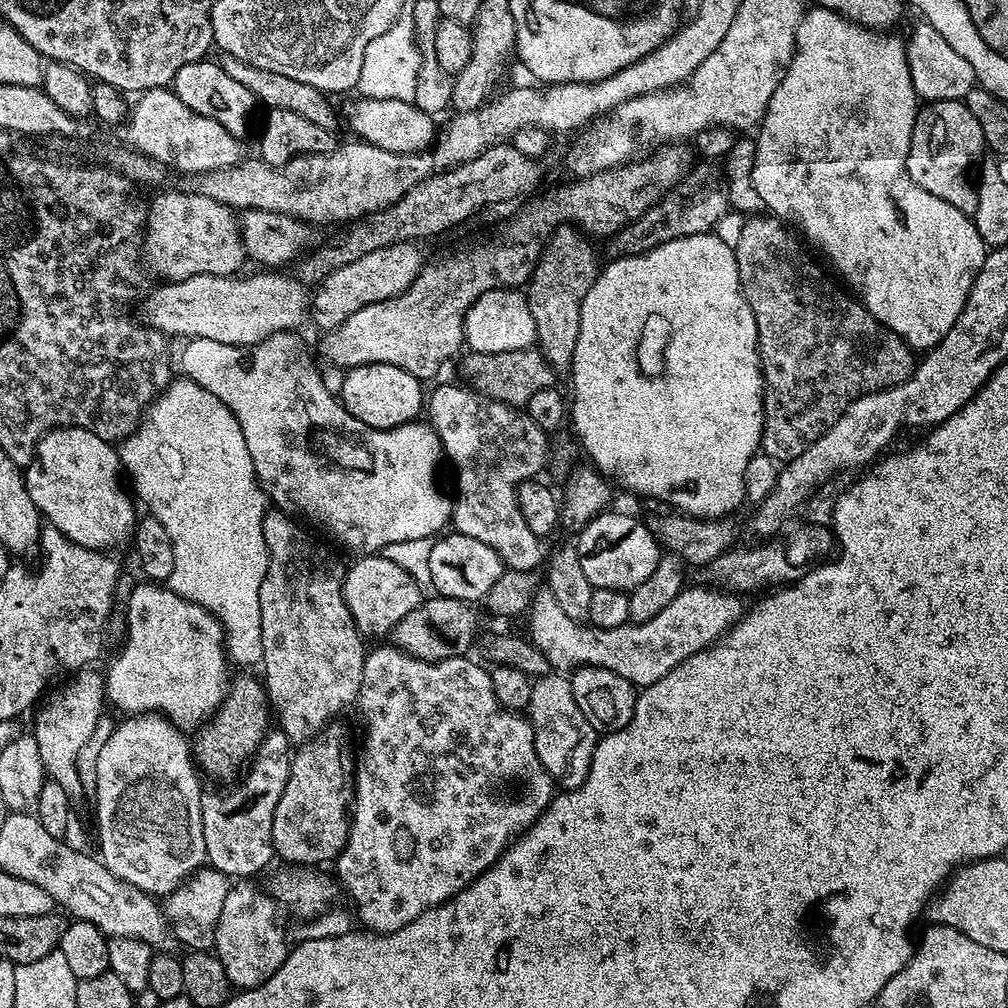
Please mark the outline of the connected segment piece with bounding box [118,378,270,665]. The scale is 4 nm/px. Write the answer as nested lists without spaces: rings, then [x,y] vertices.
[[[176,378],[145,408],[139,424],[122,441],[118,451],[120,467],[130,488],[132,483],[131,491],[138,500],[140,495],[139,503],[144,503],[150,515],[158,518],[158,522],[166,526],[166,534],[170,534],[174,546],[174,574],[170,574],[166,587],[202,606],[219,620],[224,627],[226,651],[233,665],[259,665],[263,658],[259,591],[268,569],[264,513],[269,511],[270,504],[265,489],[256,478],[242,426],[238,426],[232,411],[218,402],[214,394],[202,390],[202,386],[193,380]]]

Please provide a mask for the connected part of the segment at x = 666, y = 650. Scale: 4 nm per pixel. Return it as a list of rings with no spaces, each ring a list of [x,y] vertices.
[[[712,586],[685,587],[684,591],[658,614],[658,618],[650,618],[650,622],[633,624],[631,622],[622,626],[614,626],[614,630],[593,628],[579,620],[566,618],[562,606],[554,598],[554,594],[547,590],[537,591],[533,598],[531,608],[540,612],[540,628],[536,632],[534,614],[526,614],[527,639],[538,642],[538,650],[546,657],[549,665],[556,670],[575,670],[583,665],[598,666],[606,670],[614,670],[614,674],[622,674],[631,684],[647,686],[658,682],[674,666],[686,662],[703,648],[717,643],[725,632],[729,632],[740,620],[746,611],[739,595]]]

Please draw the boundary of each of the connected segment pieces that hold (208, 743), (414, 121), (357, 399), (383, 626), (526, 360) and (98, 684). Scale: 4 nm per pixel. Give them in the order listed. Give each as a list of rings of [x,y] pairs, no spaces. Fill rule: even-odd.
[[[240,676],[237,680],[235,677],[231,681],[228,695],[224,697],[224,703],[220,705],[212,719],[195,733],[194,760],[205,777],[208,775],[216,780],[229,779],[228,781],[239,777],[269,731],[268,695],[265,692],[265,685],[257,677],[256,680],[252,676]]]
[[[373,96],[355,99],[342,108],[342,116],[363,143],[382,146],[382,150],[391,152],[423,152],[432,147],[438,135],[438,124],[432,121],[435,120],[433,113],[424,112],[411,100]]]
[[[367,364],[347,369],[343,373],[344,385],[338,388],[338,399],[345,410],[358,422],[371,428],[397,428],[411,424],[421,415],[426,404],[422,381],[406,370],[389,364]]]
[[[366,554],[359,557],[352,568],[345,571],[343,594],[345,604],[356,623],[357,629],[365,637],[387,637],[392,629],[420,605],[422,588],[417,585],[410,574],[398,564],[391,562],[381,554]]]
[[[533,346],[522,350],[510,350],[502,354],[486,354],[485,352],[467,353],[468,357],[461,362],[467,383],[473,392],[479,392],[488,400],[497,400],[511,408],[523,409],[538,394],[538,390],[546,390],[557,383],[558,373],[550,366],[550,362],[540,353],[539,347]]]
[[[94,668],[81,669],[73,673],[66,685],[52,689],[39,701],[35,709],[32,735],[38,745],[45,775],[58,783],[66,796],[72,800],[76,788],[86,788],[83,777],[76,766],[78,752],[93,736],[102,708],[106,706],[104,677]]]

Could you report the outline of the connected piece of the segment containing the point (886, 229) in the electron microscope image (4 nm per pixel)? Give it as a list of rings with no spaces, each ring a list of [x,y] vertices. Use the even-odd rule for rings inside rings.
[[[809,7],[796,31],[796,52],[788,63],[784,77],[778,82],[778,90],[774,90],[774,98],[770,98],[770,106],[755,133],[756,157],[752,177],[765,209],[789,225],[797,224],[804,231],[803,239],[809,245],[812,243],[844,275],[843,283],[855,293],[864,309],[882,327],[889,328],[894,334],[901,336],[913,350],[931,350],[940,345],[942,338],[950,334],[950,326],[958,322],[958,314],[962,314],[968,296],[972,293],[976,276],[984,265],[986,245],[978,234],[975,219],[969,213],[958,210],[956,206],[950,206],[950,202],[942,202],[942,198],[934,198],[934,194],[922,190],[922,186],[918,186],[910,178],[906,158],[910,150],[910,138],[917,111],[918,97],[910,82],[908,49],[901,37],[900,40],[896,36],[884,37],[879,31],[856,24],[832,8]]]

